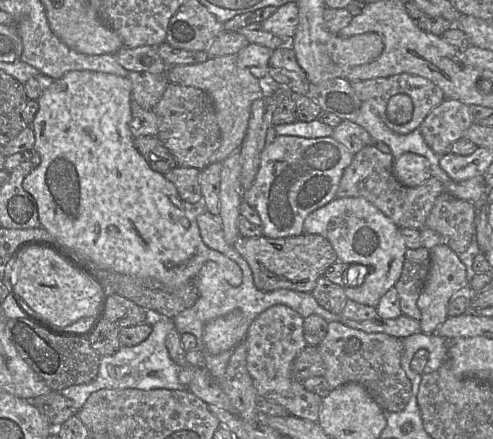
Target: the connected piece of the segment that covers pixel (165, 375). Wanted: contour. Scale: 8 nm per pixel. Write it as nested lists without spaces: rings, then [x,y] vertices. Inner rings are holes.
[[[153,316],[151,318],[152,331],[148,338],[136,346],[123,347],[113,355],[102,356],[100,359],[98,374],[96,378],[88,384],[72,385],[60,391],[60,393],[73,401],[74,406],[79,411],[88,397],[101,389],[169,389],[188,390],[188,385],[179,381],[179,371],[181,368],[175,364],[169,356],[166,347],[168,333],[175,328],[172,318],[166,316]],[[116,367],[127,368],[128,371],[122,377],[114,377]]]

